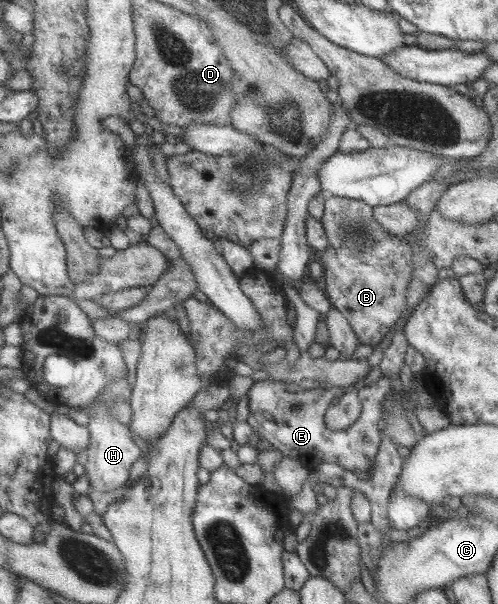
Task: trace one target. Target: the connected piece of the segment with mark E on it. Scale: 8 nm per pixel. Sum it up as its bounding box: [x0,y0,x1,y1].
[249,376,392,472]

